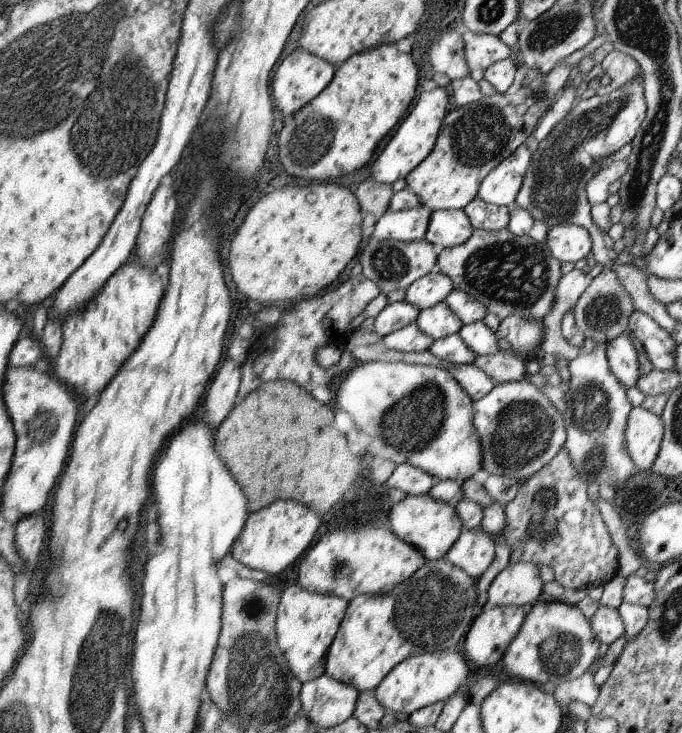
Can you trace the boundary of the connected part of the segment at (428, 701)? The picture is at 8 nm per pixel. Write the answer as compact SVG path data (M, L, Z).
M448 649L439 653L424 653L405 658L400 664L395 665L374 691L376 700L388 713L402 712L409 716L422 707L447 701L460 691L466 676L468 666L462 654Z

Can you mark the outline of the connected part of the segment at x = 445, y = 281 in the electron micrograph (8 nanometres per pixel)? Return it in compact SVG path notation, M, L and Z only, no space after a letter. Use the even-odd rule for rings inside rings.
M435 267L408 286L405 299L421 311L444 301L452 289L452 279Z

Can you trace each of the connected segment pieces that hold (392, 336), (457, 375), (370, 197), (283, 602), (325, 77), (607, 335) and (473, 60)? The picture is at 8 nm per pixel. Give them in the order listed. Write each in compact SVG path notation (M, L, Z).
M412 323L387 334L383 337L381 346L405 353L424 353L428 352L434 341L418 328L417 323Z
M474 364L448 366L447 371L448 374L452 374L452 378L455 378L460 383L460 386L473 401L480 400L496 385L492 378L484 374L484 371L481 371Z
M372 176L366 182L353 188L358 199L361 211L364 214L372 214L379 219L388 209L392 200L392 185L376 182Z
M291 585L281 592L275 632L277 643L288 660L293 675L303 684L325 673L326 655L349 603L343 598L310 592L300 585Z
M300 49L294 51L280 62L280 66L274 72L274 78L272 78L273 108L275 111L280 110L280 114L290 119L308 102L312 102L312 99L316 98L329 82L332 82L336 69L337 67L332 63L311 52Z
M604 269L590 281L584 294L574 302L573 309L577 327L584 332L585 338L592 338L601 345L606 345L623 333L626 334L629 330L630 316L636 310L630 293L618 280L618 274L608 269Z
M463 29L465 59L474 82L480 82L488 66L510 57L512 50L499 35L475 33Z

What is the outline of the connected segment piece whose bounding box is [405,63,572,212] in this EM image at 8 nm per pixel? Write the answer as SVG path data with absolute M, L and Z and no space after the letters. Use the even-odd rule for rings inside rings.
M563 63L557 64L544 78L544 88L546 88L544 98L538 98L532 90L524 86L515 95L506 93L492 94L492 96L482 95L478 102L461 107L451 107L444 117L432 152L406 176L408 190L416 194L421 204L430 208L432 212L463 209L477 196L480 183L490 174L490 171L508 158L520 145L527 144L531 140L533 131L540 120L557 100L556 94L564 89L570 72L572 72L570 66Z

